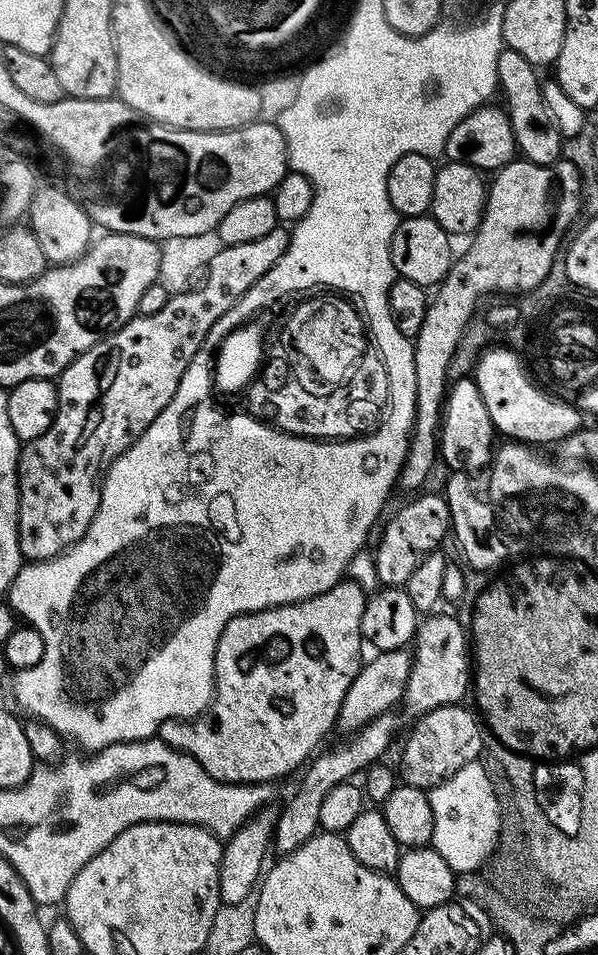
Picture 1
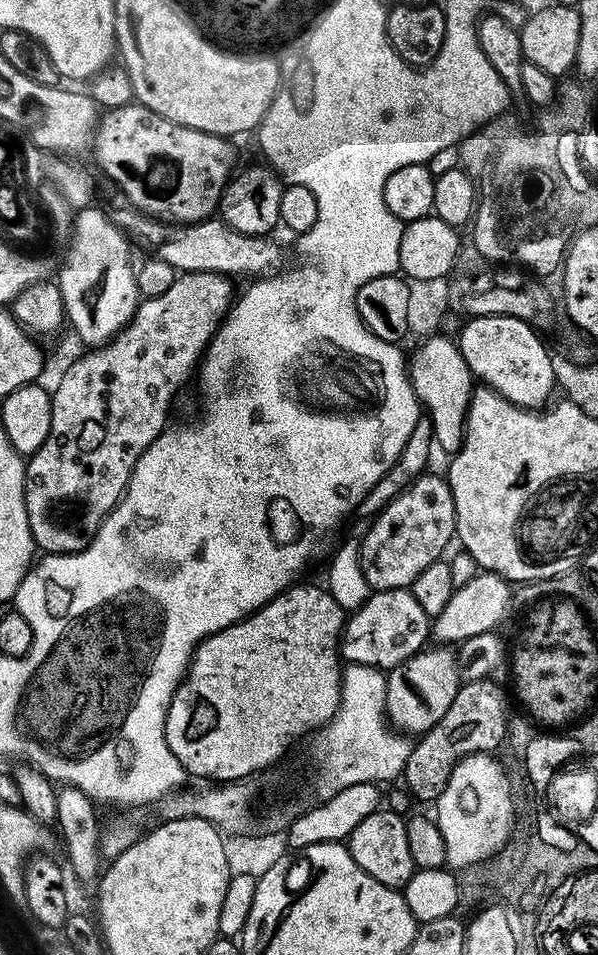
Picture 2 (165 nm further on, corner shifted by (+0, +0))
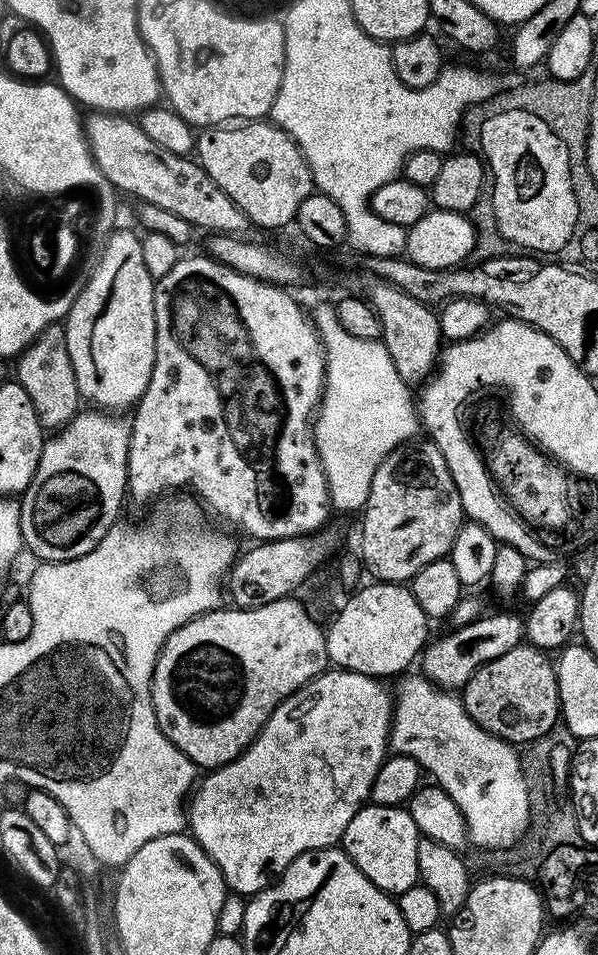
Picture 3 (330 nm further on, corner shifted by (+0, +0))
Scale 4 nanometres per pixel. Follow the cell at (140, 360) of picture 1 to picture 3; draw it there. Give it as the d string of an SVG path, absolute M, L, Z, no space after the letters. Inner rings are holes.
M81 410L67 426L49 435L38 458L34 478L19 497L21 538L23 547L36 555L40 562L73 560L90 554L102 542L113 524L121 519L120 507L128 491L128 451L131 423L123 415L108 410Z

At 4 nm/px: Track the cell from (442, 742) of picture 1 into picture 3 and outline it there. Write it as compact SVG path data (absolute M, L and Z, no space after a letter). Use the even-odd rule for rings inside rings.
M522 642L514 650L506 650L506 654L502 654L502 658L494 658L483 664L478 670L474 670L474 674L464 683L462 689L464 709L468 717L474 722L478 722L478 726L482 726L482 730L507 740L513 746L523 746L531 740L547 737L548 731L558 724L562 716L560 691L556 681L556 666L551 659L548 661L548 656L549 653L545 649Z

